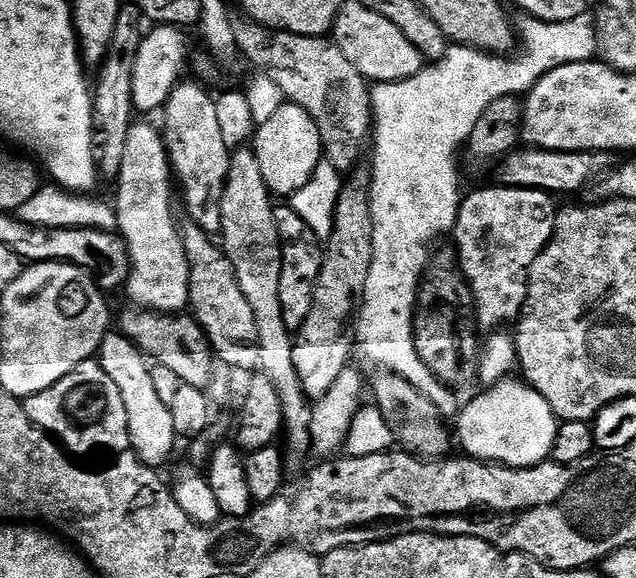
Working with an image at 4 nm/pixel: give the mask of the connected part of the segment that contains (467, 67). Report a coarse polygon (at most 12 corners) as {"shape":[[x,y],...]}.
{"shape":[[589,17],[517,23],[371,89],[374,251],[356,342],[443,412],[414,346],[456,152],[492,100],[591,61]]}

